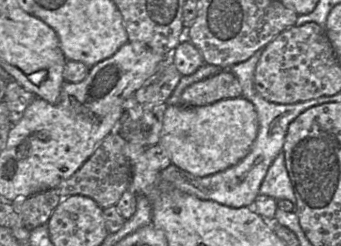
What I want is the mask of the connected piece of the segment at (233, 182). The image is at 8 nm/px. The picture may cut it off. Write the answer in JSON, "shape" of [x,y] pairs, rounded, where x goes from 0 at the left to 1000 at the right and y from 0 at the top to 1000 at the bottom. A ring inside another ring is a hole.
{"shape":[[[760,199],[721,248],[686,260],[672,276],[710,354],[710,390],[704,394],[736,411],[754,455],[760,524],[733,618],[695,667],[601,720],[569,715],[501,663],[469,699],[469,732],[487,752],[487,764],[513,764],[578,805],[630,817],[683,846],[742,837],[748,809],[765,793],[760,785],[762,756],[789,679],[830,610],[848,504],[897,443],[953,419],[950,394],[862,423],[801,419],[771,398],[745,358],[745,293],[768,211],[771,199]]]}

